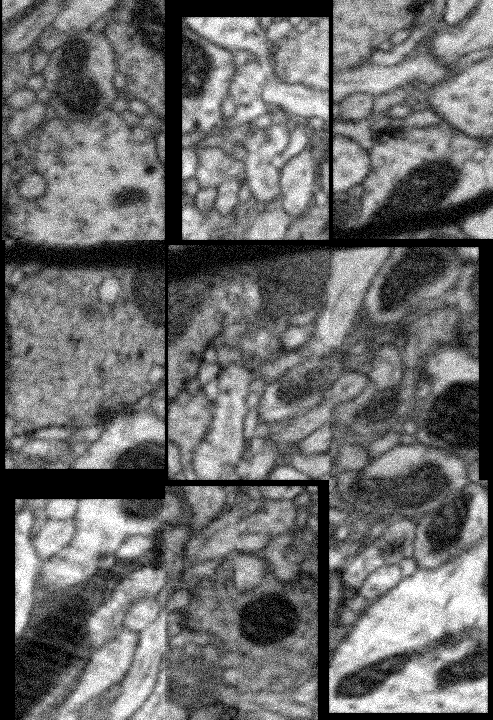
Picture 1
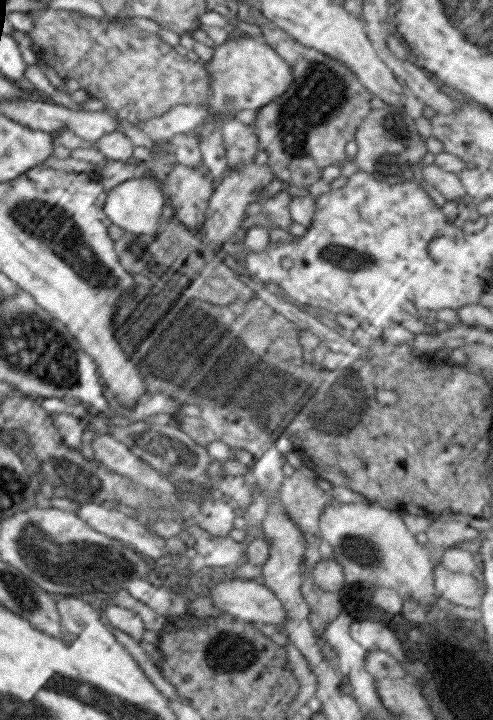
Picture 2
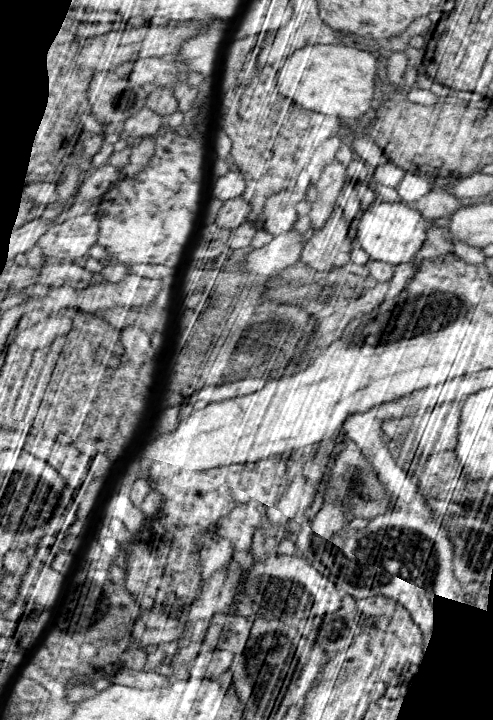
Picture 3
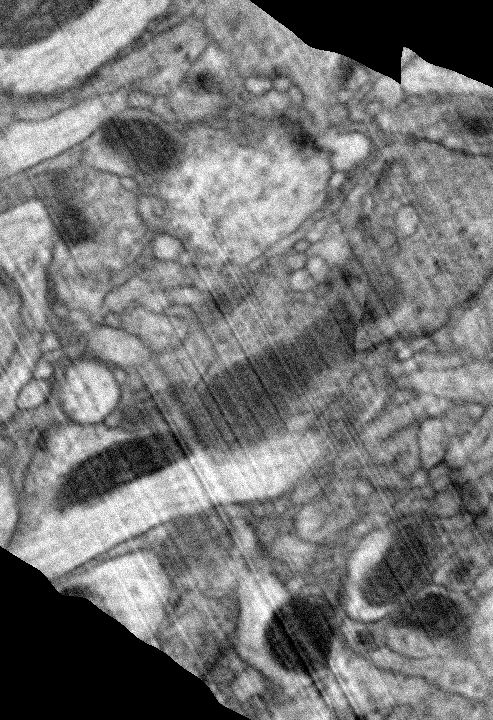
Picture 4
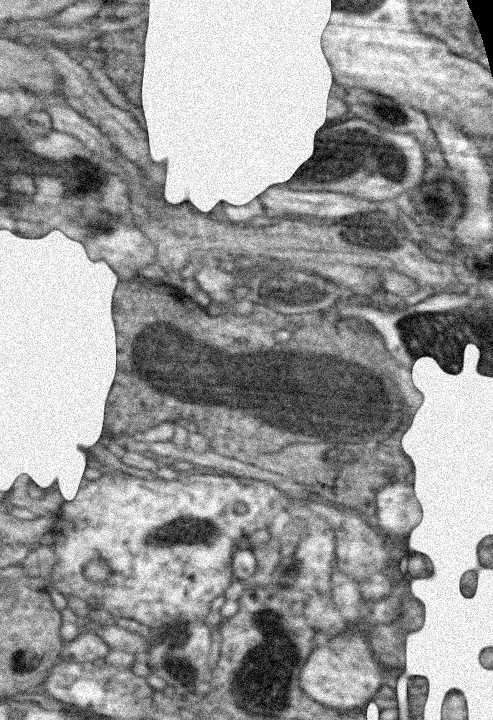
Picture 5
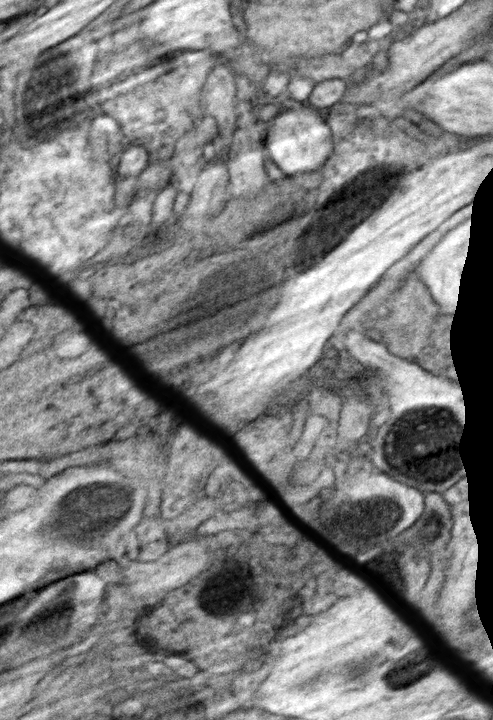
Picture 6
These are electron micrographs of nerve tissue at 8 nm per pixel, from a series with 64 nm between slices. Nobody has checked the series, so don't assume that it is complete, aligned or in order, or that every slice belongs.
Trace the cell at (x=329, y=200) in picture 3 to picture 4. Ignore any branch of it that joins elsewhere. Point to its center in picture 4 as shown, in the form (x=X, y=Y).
(x=81, y=291)

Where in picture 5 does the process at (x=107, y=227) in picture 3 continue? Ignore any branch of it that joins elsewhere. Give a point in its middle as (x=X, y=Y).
(x=166, y=545)

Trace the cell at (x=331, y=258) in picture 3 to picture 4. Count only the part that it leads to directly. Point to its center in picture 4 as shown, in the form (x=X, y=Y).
(x=121, y=347)

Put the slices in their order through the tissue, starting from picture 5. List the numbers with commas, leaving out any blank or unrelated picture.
5, 2, 1, 4, 6, 3

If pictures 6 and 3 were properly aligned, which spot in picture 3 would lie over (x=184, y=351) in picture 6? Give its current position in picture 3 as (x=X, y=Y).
(x=210, y=367)

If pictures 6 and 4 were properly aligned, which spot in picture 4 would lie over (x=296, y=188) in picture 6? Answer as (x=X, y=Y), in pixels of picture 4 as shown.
(x=126, y=407)

